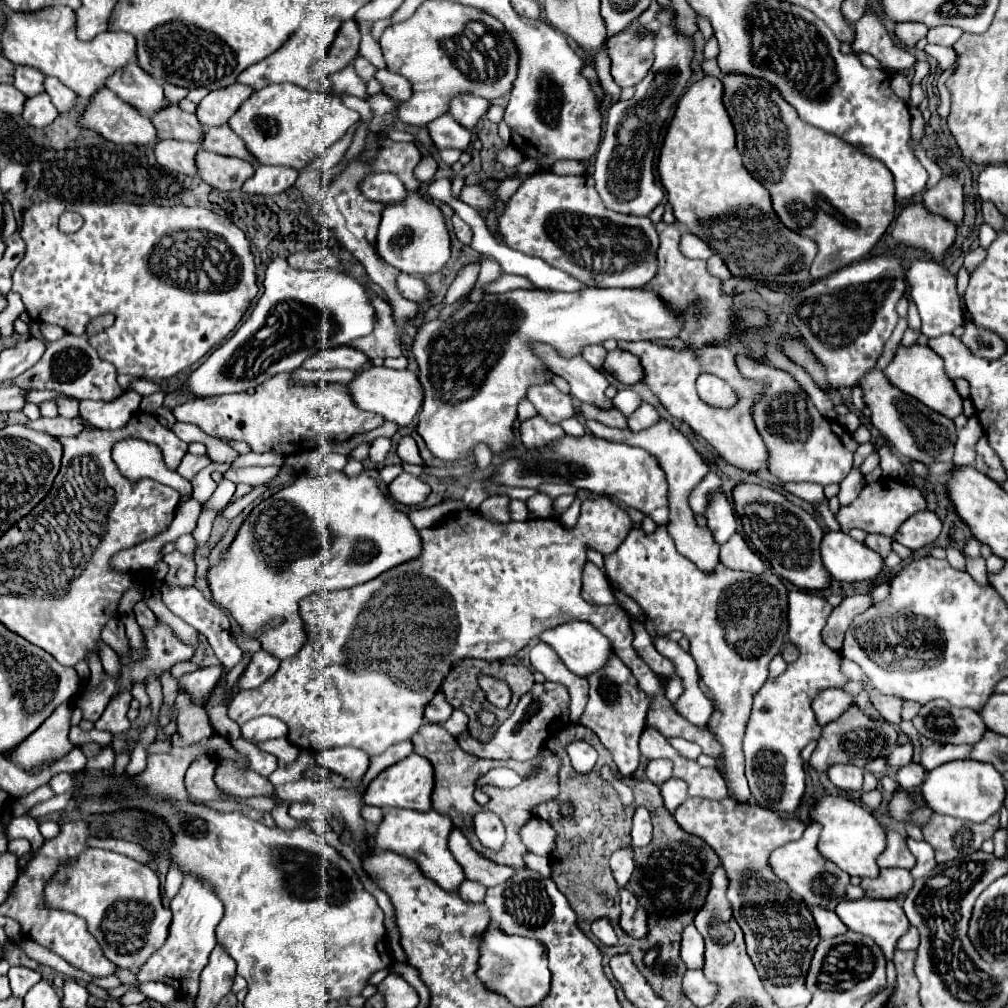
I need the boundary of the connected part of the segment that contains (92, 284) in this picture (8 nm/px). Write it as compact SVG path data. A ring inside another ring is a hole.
M49 200L25 210L21 238L25 242L25 254L11 274L11 290L21 296L31 320L39 324L57 324L67 334L83 336L91 318L115 314L115 324L91 336L91 340L87 338L87 342L97 350L101 360L117 368L117 374L147 380L175 376L203 358L213 346L221 344L257 296L255 262L245 234L231 220L207 208ZM65 210L79 212L85 220L73 234L63 234L57 228L59 216Z

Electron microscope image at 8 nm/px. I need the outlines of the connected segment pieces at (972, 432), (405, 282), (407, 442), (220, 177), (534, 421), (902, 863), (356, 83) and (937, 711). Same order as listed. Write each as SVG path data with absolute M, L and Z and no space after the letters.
M971 416L969 422L959 430L959 438L955 444L953 462L961 466L975 466L975 444L983 434L983 426L977 416Z
M401 274L399 280L397 280L397 286L399 286L401 294L403 294L407 300L411 300L411 302L421 304L421 302L427 302L427 300L429 300L431 290L429 290L427 282L425 282L423 278L419 278L419 276Z
M403 436L403 438L401 438L397 452L399 452L399 458L401 458L401 460L423 466L423 460L421 460L421 456L419 456L417 444L415 444L415 440L413 440L411 436Z
M207 150L197 154L197 164L199 176L217 190L241 190L243 182L255 172L251 164L245 164L245 160L235 160Z
M541 414L529 420L523 420L519 426L519 432L525 448L541 448L543 444L549 444L551 440L557 440L557 436L565 434L559 424L547 422Z
M887 832L887 848L877 860L879 868L907 868L915 866L915 858L907 848L907 842L897 832Z
M343 68L343 72L335 72L331 76L331 82L335 84L335 92L337 94L351 94L357 96L361 100L369 100L371 94L367 94L367 86L365 82L355 74L353 68Z
M933 700L925 704L913 720L917 732L939 744L969 744L975 746L987 726L979 712L971 708L957 708L947 700Z

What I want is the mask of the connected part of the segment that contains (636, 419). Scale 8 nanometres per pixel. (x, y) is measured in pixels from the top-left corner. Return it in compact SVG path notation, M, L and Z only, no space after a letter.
M643 402L629 418L627 418L627 422L629 422L629 430L643 430L643 428L649 428L651 424L655 424L659 420L659 414L657 414L657 410L651 406L651 404L647 404L647 402Z

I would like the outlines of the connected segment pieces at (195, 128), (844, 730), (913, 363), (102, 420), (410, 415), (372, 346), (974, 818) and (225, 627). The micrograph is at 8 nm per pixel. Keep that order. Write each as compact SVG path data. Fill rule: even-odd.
M175 104L151 116L151 122L159 132L159 138L175 138L175 140L187 140L197 144L201 144L203 140L203 126L199 124L197 116L179 110Z
M853 704L841 718L833 720L831 724L827 724L821 730L817 748L815 748L809 764L819 772L827 770L831 764L837 764L837 762L855 764L855 766L863 768L867 762L887 756L887 752L891 752L891 748L895 744L897 744L897 728L893 724L885 722L883 718L871 718L857 704Z
M913 344L909 348L899 346L893 362L885 368L885 376L901 392L907 392L909 396L915 396L919 402L927 404L929 408L937 410L943 416L955 418L963 412L963 398L955 390L955 384L947 378L943 358L939 354L935 354L929 346L919 346L919 344Z
M125 392L121 398L113 402L93 402L93 400L79 400L81 418L91 422L103 430L119 430L125 428L129 418L139 410L141 394Z
M385 366L363 368L353 380L347 382L347 392L355 406L359 406L361 410L379 414L385 420L397 422L399 426L409 426L423 402L423 388L419 384L419 378L415 372L407 368L405 370L391 370Z
M365 286L367 296L375 308L375 328L369 336L353 340L351 348L365 352L369 358L387 358L387 356L401 356L401 340L397 336L397 328L393 324L391 306L379 298L369 286Z
M953 760L951 764L941 764L927 774L921 792L937 814L947 814L953 818L963 818L971 822L985 822L991 814L999 812L1005 802L1005 782L1003 776L985 762L977 760Z
M163 584L163 586L161 586L161 594L163 594L165 606L167 606L173 614L177 614L179 618L183 618L187 624L191 624L197 632L201 632L201 634L209 640L209 644L211 644L213 650L215 650L215 656L221 660L221 664L223 664L225 668L235 668L235 666L241 662L243 652L241 652L241 648L233 642L229 618L227 618L227 614L225 614L219 606L209 604L209 600L207 600L199 590L189 588L189 586L167 586L167 584Z

